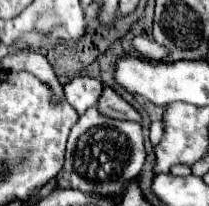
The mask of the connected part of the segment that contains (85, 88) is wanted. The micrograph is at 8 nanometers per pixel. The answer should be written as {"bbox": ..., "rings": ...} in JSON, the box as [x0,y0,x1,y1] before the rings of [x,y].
{"bbox":[64,77,102,115],"rings":[[[74,77],[64,85],[66,101],[76,109],[78,115],[84,115],[92,105],[98,103],[102,93],[102,83],[92,77]]]}

